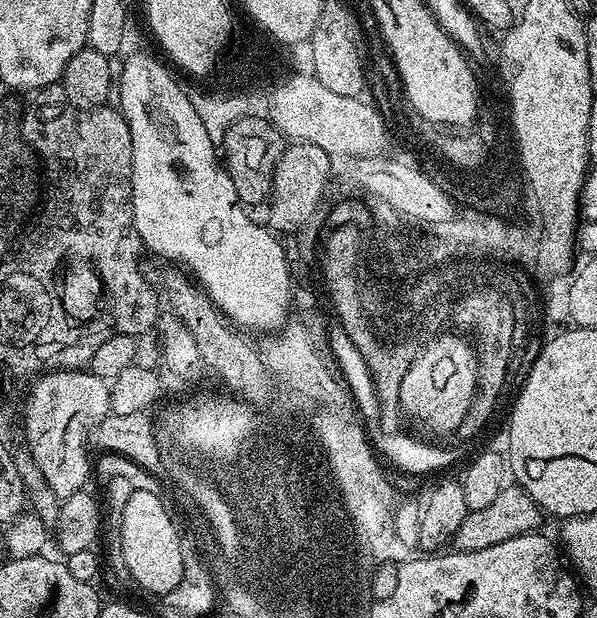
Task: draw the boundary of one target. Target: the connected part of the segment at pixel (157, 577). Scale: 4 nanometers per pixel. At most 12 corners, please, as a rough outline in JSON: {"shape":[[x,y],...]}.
{"shape":[[133,497],[118,517],[135,584],[164,596],[185,571],[172,509]]}

